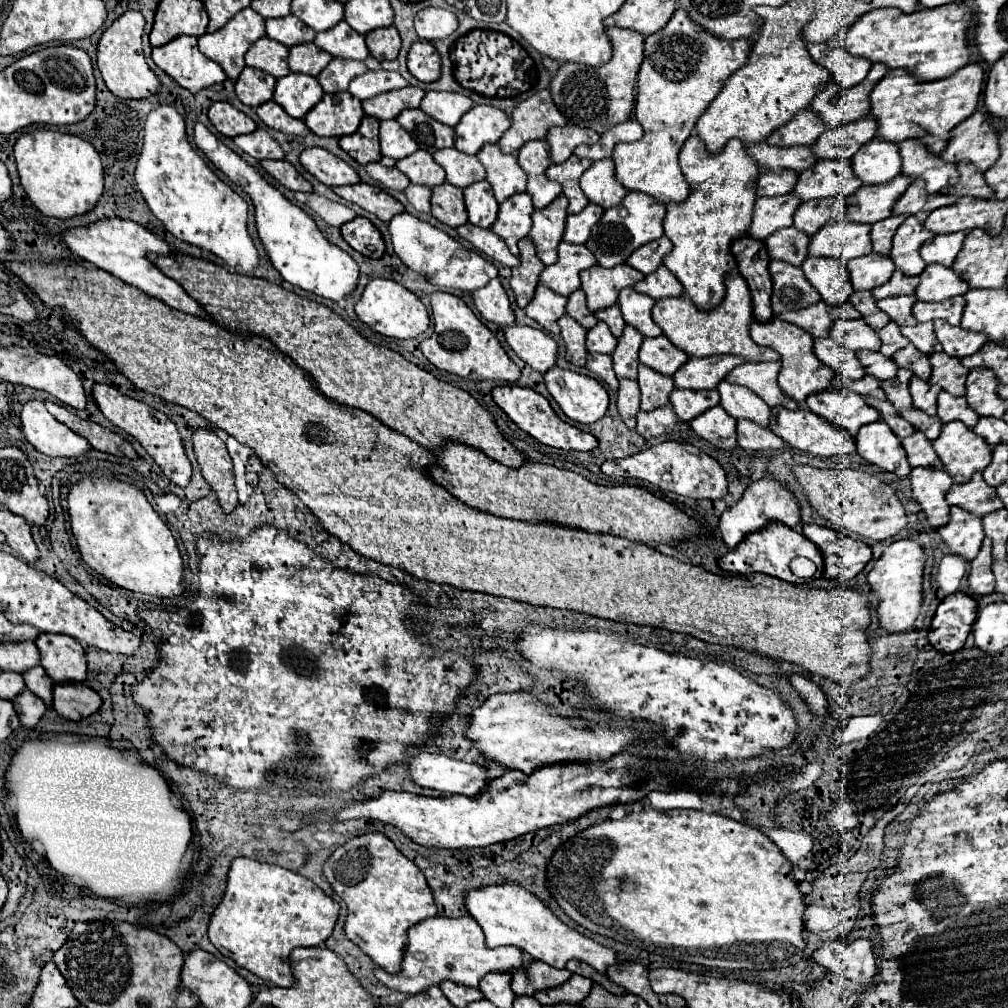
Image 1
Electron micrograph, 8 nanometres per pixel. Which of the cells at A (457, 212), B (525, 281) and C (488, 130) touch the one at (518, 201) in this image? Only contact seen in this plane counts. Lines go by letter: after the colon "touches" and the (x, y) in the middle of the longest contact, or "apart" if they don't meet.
A: apart
B: touches (517, 244)
C: apart

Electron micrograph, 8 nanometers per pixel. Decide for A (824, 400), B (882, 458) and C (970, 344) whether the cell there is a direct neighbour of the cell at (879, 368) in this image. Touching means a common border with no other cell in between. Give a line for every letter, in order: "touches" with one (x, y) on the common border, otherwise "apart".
A: apart
B: apart
C: apart

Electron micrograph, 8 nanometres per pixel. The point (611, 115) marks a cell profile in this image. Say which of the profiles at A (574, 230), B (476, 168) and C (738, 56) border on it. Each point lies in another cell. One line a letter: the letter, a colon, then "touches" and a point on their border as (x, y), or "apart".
A: apart
B: apart
C: touches (641, 61)

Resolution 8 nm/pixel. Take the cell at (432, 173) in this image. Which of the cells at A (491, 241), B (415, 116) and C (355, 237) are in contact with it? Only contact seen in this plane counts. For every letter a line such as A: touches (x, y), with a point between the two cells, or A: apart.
A: apart
B: touches (426, 150)
C: apart

